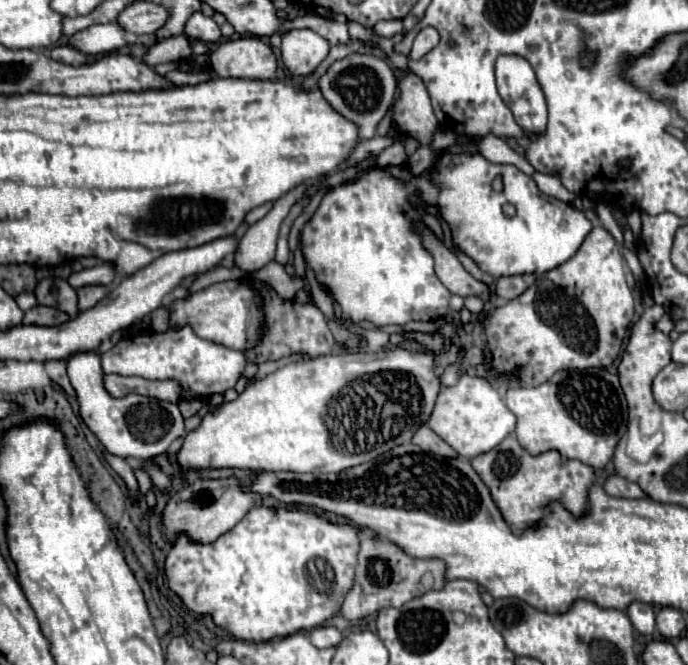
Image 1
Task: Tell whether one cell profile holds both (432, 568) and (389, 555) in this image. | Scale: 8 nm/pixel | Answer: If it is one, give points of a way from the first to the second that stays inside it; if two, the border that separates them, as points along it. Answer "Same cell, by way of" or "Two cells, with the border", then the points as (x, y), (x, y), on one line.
Same cell, by way of (405, 569), (393, 563)

